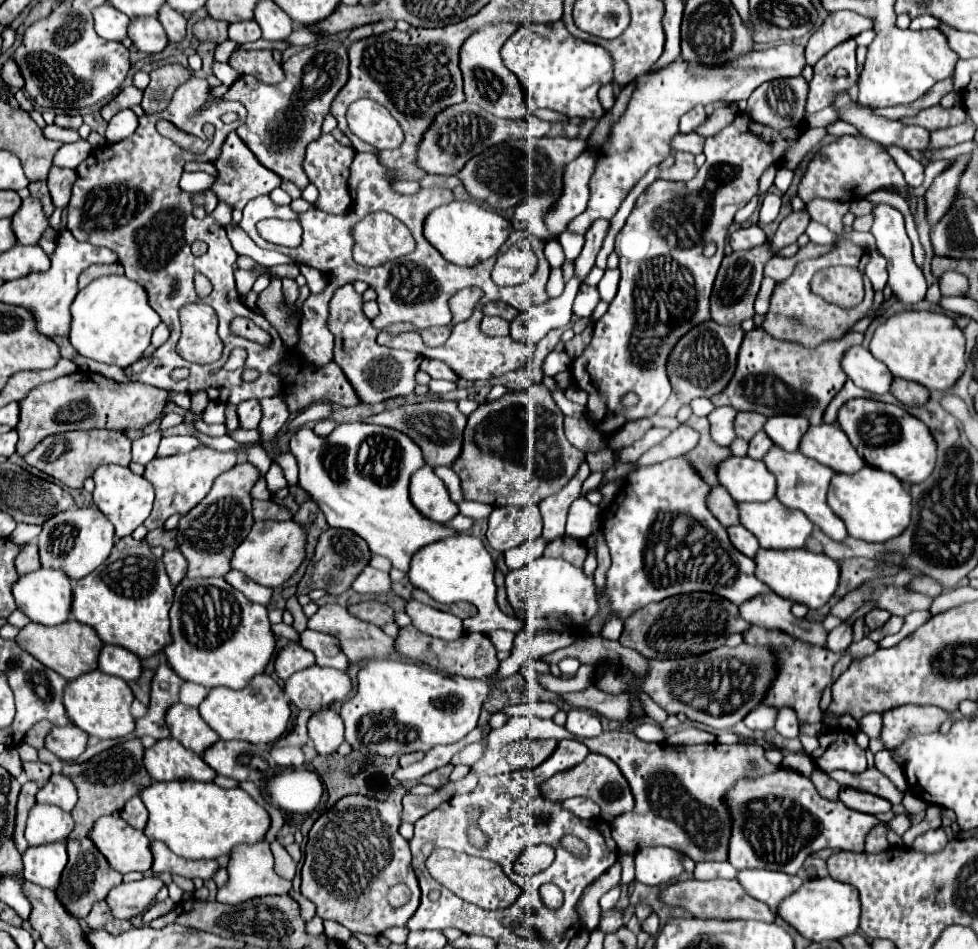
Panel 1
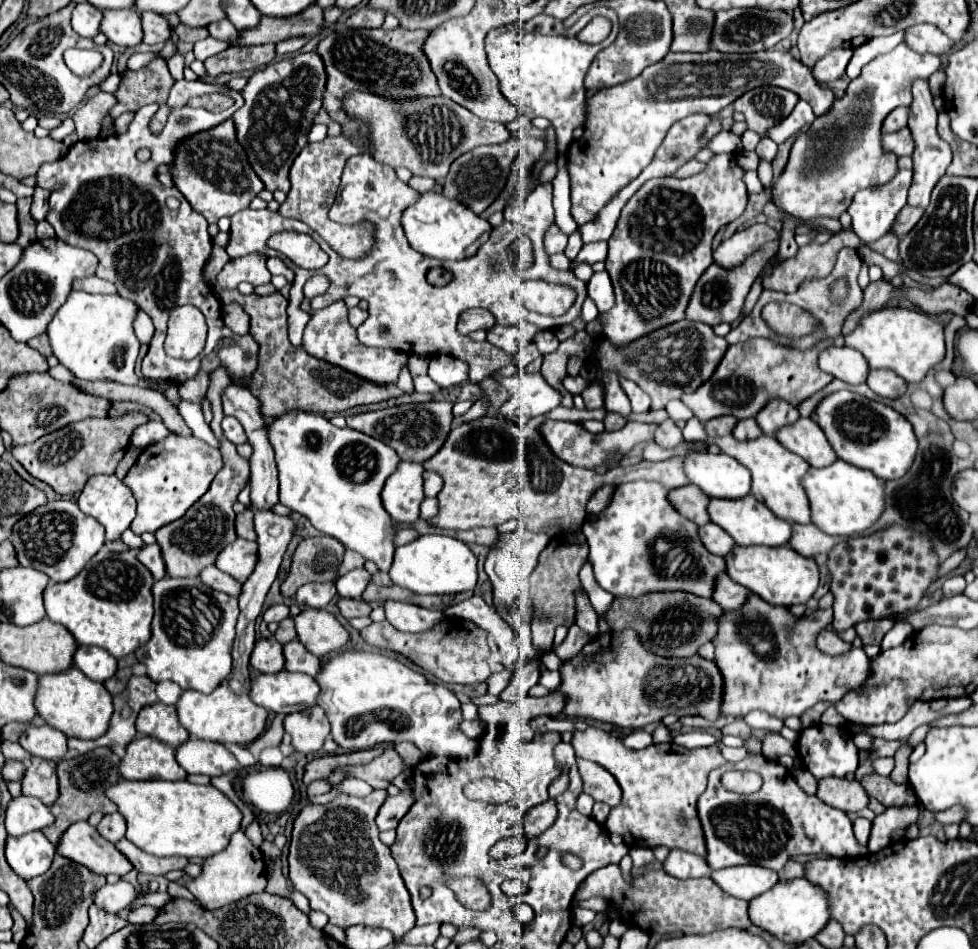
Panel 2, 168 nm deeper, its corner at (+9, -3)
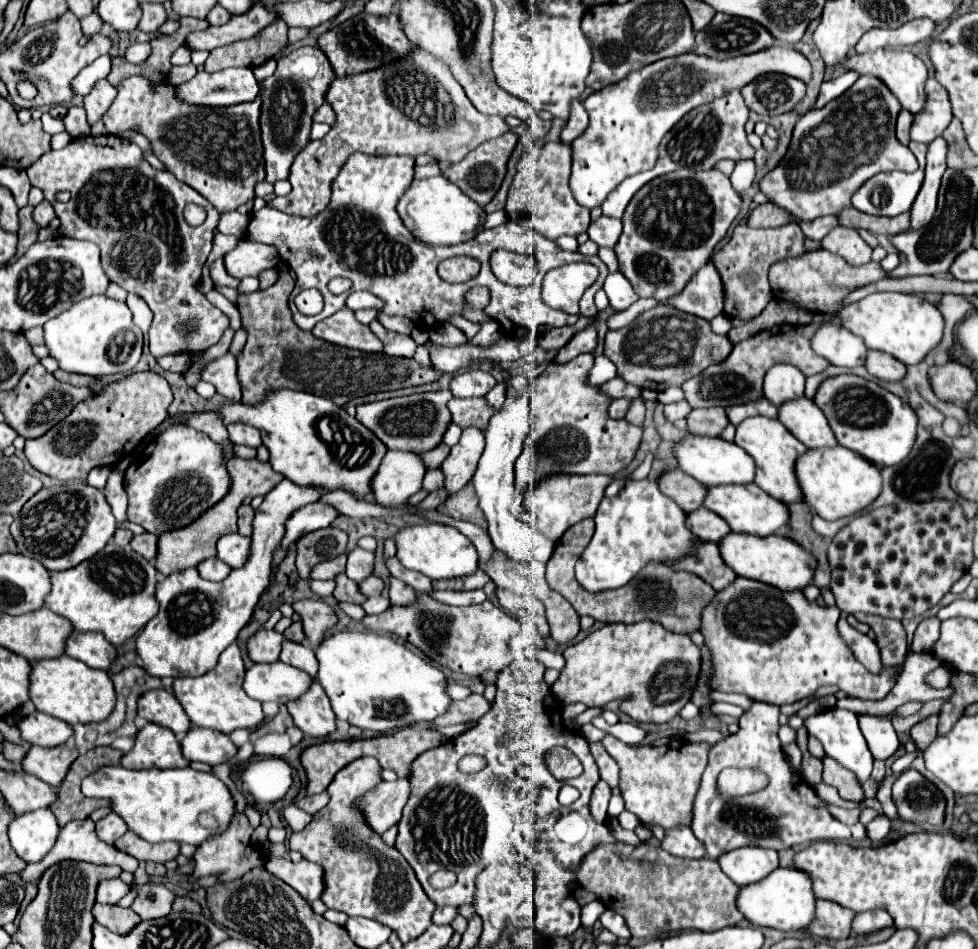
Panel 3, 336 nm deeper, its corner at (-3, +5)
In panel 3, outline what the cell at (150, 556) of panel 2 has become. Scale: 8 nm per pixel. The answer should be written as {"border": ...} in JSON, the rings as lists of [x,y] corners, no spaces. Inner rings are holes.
{"border":[[[147,532],[147,534],[135,536],[131,540],[131,548],[135,552],[139,552],[145,560],[155,560],[155,556],[157,556],[157,542],[159,542],[159,536]]]}

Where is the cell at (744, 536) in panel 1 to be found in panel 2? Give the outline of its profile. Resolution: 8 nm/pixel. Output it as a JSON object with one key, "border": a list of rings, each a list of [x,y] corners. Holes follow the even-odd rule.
{"border":[[[713,522],[699,528],[699,540],[703,542],[703,546],[711,554],[717,554],[717,556],[729,554],[733,550],[733,546],[735,546],[733,538],[723,528],[717,528],[717,524],[713,524]]]}

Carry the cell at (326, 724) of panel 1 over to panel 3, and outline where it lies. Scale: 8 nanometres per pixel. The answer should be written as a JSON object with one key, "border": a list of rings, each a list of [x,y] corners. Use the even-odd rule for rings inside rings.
{"border":[[[313,682],[311,692],[287,702],[287,710],[303,734],[325,738],[335,732],[335,712],[331,710],[327,694],[317,682]]]}

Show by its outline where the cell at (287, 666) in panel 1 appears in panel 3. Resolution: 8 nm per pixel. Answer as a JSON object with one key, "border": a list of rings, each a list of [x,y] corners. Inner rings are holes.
{"border":[[[259,630],[247,642],[249,658],[253,662],[277,662],[281,654],[281,644],[283,644],[283,636],[279,632]]]}

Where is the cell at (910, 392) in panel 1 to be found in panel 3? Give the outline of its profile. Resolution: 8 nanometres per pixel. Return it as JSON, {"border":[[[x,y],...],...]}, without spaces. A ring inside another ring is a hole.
{"border":[[[871,350],[867,354],[867,364],[865,368],[869,370],[869,374],[873,374],[879,380],[887,380],[887,382],[901,382],[907,374],[907,366],[899,360],[895,360],[889,354],[883,352],[875,352]]]}

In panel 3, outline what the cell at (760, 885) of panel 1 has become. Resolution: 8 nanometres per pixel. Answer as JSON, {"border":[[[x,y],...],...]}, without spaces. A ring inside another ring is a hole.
{"border":[[[737,848],[735,852],[721,856],[719,864],[735,884],[747,886],[767,878],[775,868],[779,868],[779,856],[775,850],[765,848]]]}

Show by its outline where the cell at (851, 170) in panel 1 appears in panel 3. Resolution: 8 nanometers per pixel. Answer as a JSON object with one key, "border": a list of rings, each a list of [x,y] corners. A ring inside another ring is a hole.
{"border":[[[861,76],[845,94],[831,100],[823,108],[817,108],[813,112],[807,112],[793,130],[791,146],[781,160],[781,164],[763,176],[759,182],[761,192],[769,196],[769,200],[781,208],[785,208],[789,214],[793,214],[797,220],[811,222],[819,216],[833,214],[837,216],[843,208],[851,206],[851,196],[875,174],[879,172],[915,172],[917,170],[917,158],[913,152],[903,146],[895,136],[895,120],[901,110],[901,104],[897,96],[879,80],[877,76]]]}

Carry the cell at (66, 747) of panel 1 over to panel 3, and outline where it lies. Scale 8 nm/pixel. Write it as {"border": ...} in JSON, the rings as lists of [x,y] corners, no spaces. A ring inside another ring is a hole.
{"border":[[[33,712],[25,716],[19,722],[19,730],[25,742],[45,746],[45,748],[63,746],[73,734],[73,728],[67,722],[53,718],[49,714],[43,714],[43,712]]]}

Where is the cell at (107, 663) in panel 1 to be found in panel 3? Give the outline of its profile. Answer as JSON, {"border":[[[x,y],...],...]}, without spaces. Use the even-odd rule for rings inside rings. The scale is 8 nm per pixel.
{"border":[[[73,632],[67,642],[67,656],[87,662],[91,668],[99,670],[109,670],[111,664],[117,658],[117,650],[113,644],[109,644],[101,634],[97,632]]]}

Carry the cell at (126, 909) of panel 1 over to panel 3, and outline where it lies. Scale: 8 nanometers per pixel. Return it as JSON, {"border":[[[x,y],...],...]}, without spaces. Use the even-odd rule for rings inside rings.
{"border":[[[119,878],[103,880],[103,882],[99,882],[99,888],[97,888],[97,902],[117,904],[125,894],[129,894],[129,886],[123,880],[119,880]]]}

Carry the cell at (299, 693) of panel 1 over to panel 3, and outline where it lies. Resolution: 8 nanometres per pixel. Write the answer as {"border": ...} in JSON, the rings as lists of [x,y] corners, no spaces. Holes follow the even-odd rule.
{"border":[[[273,662],[273,664],[253,664],[245,672],[243,690],[247,696],[267,702],[275,700],[279,704],[285,704],[289,700],[295,700],[303,696],[313,684],[313,678],[289,664]]]}

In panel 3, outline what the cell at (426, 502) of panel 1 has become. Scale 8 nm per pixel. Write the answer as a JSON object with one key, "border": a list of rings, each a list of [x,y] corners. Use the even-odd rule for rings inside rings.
{"border":[[[389,450],[373,480],[373,496],[383,506],[401,506],[423,488],[425,464],[415,452]]]}

